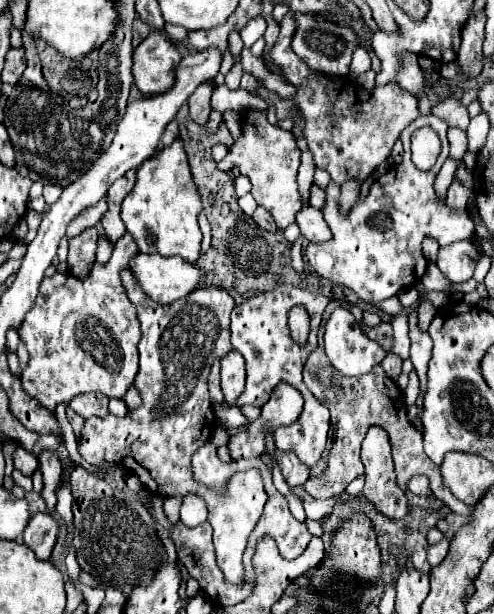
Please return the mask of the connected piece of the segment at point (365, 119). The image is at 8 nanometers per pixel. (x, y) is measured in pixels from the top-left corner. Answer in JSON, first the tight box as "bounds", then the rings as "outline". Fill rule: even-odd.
{"bounds":[272,71,420,185],"outline":[[[312,71],[308,83],[298,85],[292,99],[280,99],[272,107],[278,121],[288,119],[294,123],[298,117],[304,121],[302,133],[308,149],[314,153],[316,167],[328,171],[338,185],[350,179],[364,181],[388,159],[400,131],[420,115],[418,99],[396,83],[366,89],[348,75],[326,75],[320,71]],[[292,109],[298,109],[298,117],[292,115]]]}

